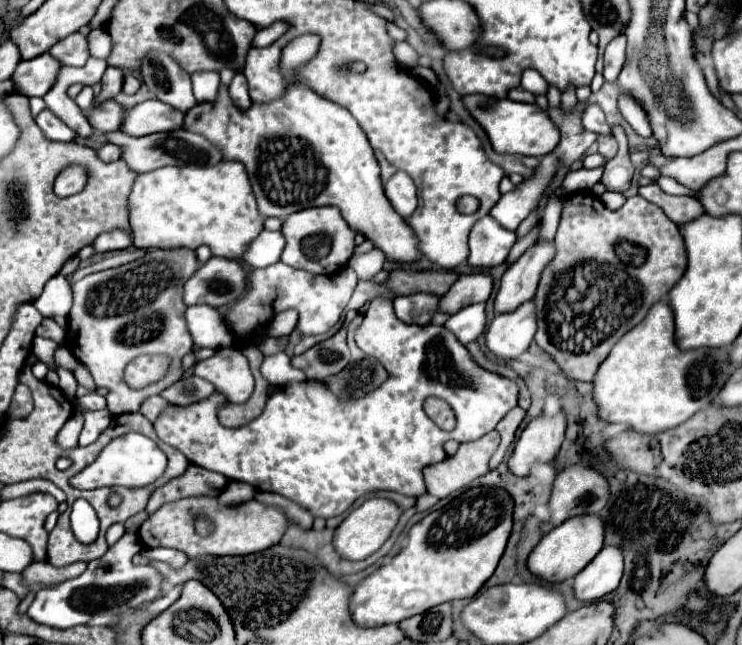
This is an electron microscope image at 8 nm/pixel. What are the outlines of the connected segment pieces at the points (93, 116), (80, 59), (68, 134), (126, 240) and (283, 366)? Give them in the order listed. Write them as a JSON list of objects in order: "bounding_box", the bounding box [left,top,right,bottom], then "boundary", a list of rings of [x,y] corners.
[{"bounding_box":[88,100,126,132],"boundary":[[[108,100],[100,106],[96,106],[90,112],[88,120],[94,126],[94,130],[98,130],[98,132],[112,132],[112,130],[120,130],[124,112],[126,112],[124,106],[120,106],[116,100]]]},{"bounding_box":[50,32,90,66],"boundary":[[[74,32],[70,36],[66,36],[64,40],[60,40],[50,54],[60,60],[64,66],[84,66],[86,60],[90,58],[88,52],[88,38],[80,32]]]},{"bounding_box":[36,108,76,142],"boundary":[[[44,108],[38,118],[36,124],[44,130],[44,134],[50,140],[60,140],[60,142],[72,142],[76,138],[76,132],[72,132],[56,114],[52,114],[48,108]]]},{"bounding_box":[94,228,132,252],"boundary":[[[116,228],[116,230],[112,230],[112,232],[100,234],[100,236],[94,240],[96,252],[122,250],[122,248],[128,248],[128,246],[132,246],[132,232],[130,232],[130,230],[122,230],[122,228]]]},{"bounding_box":[262,356,306,386],"boundary":[[[266,356],[262,362],[262,376],[272,384],[272,386],[282,386],[286,382],[294,382],[294,380],[304,380],[306,374],[302,370],[296,370],[290,364],[290,356]]]}]

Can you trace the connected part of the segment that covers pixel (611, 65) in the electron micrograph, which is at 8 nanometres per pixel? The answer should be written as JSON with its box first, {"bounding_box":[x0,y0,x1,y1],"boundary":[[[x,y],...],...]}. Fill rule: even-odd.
{"bounding_box":[604,36,626,82],"boundary":[[[616,36],[616,40],[612,40],[612,44],[608,44],[606,52],[604,52],[604,78],[608,82],[614,82],[624,66],[626,60],[626,36]]]}

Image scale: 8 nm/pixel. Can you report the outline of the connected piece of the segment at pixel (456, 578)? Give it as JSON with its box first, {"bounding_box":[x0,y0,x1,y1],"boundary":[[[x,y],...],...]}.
{"bounding_box":[352,486,514,628],"boundary":[[[474,486],[456,496],[448,506],[422,518],[418,524],[410,528],[408,546],[402,548],[390,564],[380,566],[362,584],[354,588],[352,618],[356,618],[356,624],[364,628],[380,624],[398,624],[410,616],[430,610],[436,604],[458,598],[472,598],[482,588],[482,584],[494,574],[498,560],[504,554],[514,524],[512,512],[514,512],[514,500],[504,488]]]}

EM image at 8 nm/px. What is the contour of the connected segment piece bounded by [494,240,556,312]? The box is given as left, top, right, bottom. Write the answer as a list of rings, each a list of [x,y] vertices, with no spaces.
[[[540,240],[538,244],[530,246],[502,276],[502,284],[494,300],[496,312],[512,312],[528,298],[534,298],[540,274],[554,256],[554,240]]]

